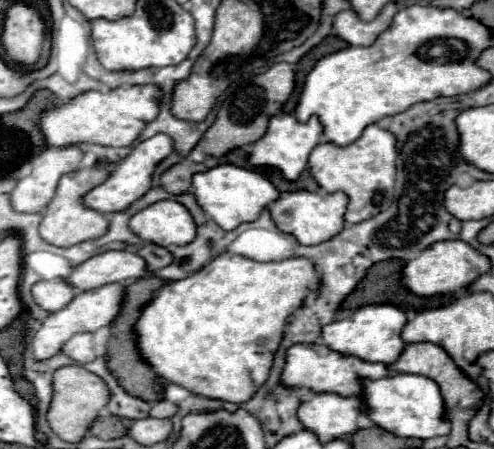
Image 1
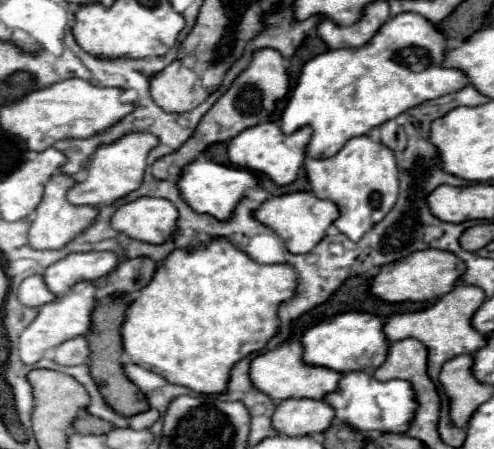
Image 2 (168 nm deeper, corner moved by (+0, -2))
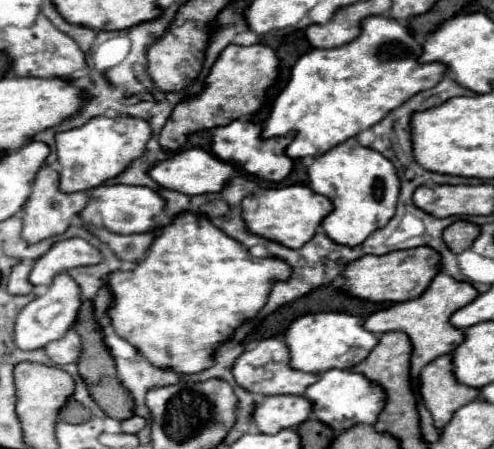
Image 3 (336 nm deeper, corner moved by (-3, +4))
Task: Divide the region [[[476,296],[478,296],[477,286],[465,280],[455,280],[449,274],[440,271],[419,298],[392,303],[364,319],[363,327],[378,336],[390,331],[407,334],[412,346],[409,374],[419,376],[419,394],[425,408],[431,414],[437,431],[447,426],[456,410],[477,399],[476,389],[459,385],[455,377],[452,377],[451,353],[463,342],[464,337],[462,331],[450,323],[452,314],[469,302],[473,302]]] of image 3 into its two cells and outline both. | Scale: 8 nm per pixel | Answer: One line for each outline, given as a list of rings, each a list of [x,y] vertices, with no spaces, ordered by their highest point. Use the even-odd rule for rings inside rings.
[[[440,271],[419,298],[407,302],[392,303],[388,307],[383,307],[382,310],[377,310],[364,319],[363,327],[378,336],[390,331],[407,334],[412,346],[409,374],[419,376],[421,369],[427,363],[439,356],[451,355],[452,351],[463,342],[462,331],[451,325],[450,318],[459,308],[473,302],[476,296],[478,296],[477,286],[471,285],[465,280],[455,280],[449,274]]]
[[[451,355],[439,356],[420,371],[419,394],[437,431],[443,430],[456,410],[477,399],[477,390],[459,385],[452,377]]]

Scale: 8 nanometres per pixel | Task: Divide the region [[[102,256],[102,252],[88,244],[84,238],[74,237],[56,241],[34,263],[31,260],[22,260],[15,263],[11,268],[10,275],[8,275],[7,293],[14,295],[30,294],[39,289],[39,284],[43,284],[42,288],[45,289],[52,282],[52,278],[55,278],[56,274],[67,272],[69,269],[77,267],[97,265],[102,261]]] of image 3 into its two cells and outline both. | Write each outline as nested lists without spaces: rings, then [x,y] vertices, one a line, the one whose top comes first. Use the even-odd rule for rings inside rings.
[[[74,237],[56,241],[48,247],[45,254],[32,263],[28,281],[35,289],[39,289],[39,284],[43,284],[42,288],[45,289],[56,274],[77,267],[97,265],[102,261],[102,256],[102,252],[88,244],[84,238]]]
[[[22,260],[15,263],[11,268],[7,281],[7,293],[14,295],[24,295],[35,292],[34,286],[28,281],[28,275],[32,269],[31,260]]]

